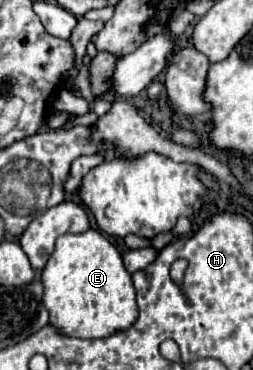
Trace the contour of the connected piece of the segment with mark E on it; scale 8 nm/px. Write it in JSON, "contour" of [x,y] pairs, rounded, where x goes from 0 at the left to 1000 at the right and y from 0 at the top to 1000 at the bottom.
{"contour":[[[348,619],[340,630],[261,630],[229,641],[221,673],[198,689],[182,722],[166,727],[166,770],[174,770],[174,824],[198,846],[198,878],[277,911],[427,911],[458,895],[506,889],[545,851],[538,830],[538,786],[522,770],[522,743],[498,732],[482,711],[474,678],[379,619]]]}

